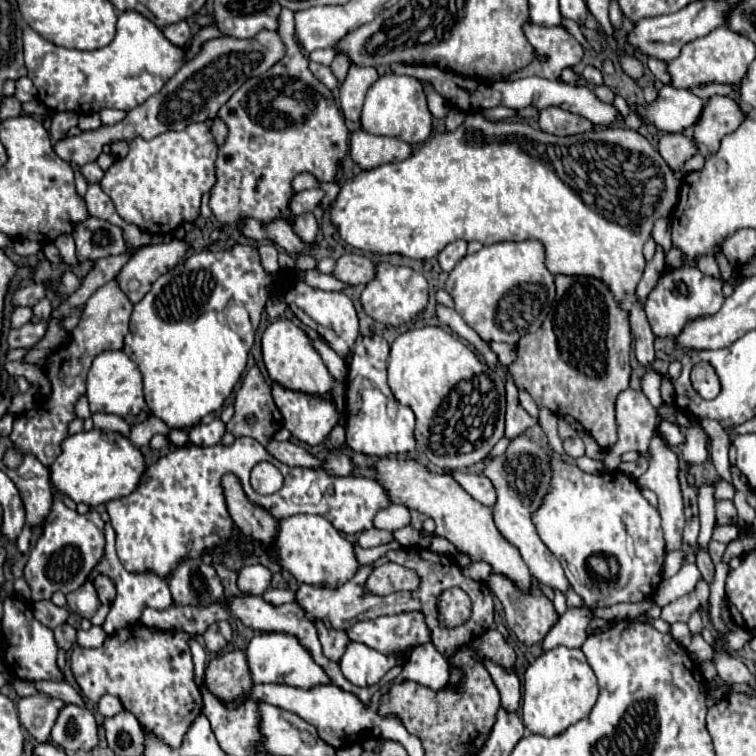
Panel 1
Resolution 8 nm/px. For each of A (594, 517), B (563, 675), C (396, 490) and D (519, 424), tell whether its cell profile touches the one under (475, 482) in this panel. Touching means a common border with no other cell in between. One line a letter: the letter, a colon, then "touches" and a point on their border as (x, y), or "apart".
A: apart
B: apart
C: touches (470, 494)
D: apart

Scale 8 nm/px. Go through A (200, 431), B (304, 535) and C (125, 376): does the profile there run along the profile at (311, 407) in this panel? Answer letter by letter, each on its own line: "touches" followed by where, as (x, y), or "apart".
A: apart
B: apart
C: apart

